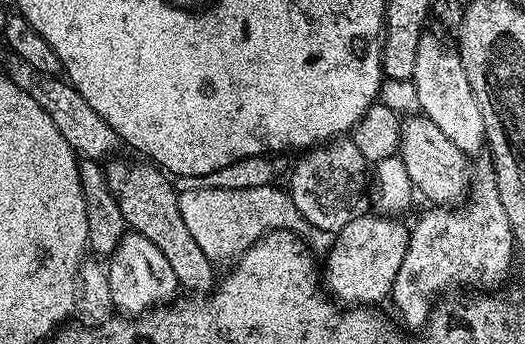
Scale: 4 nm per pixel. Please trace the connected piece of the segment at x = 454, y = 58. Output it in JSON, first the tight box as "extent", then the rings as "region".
{"extent":[413,35,487,155],"region":[[[424,35],[420,39],[420,47],[416,47],[413,85],[418,105],[422,108],[419,110],[432,119],[432,123],[436,123],[436,127],[440,127],[440,131],[444,131],[444,135],[448,135],[448,139],[452,139],[452,143],[456,143],[462,153],[473,155],[481,149],[483,151],[487,144],[485,125],[476,96],[472,93],[472,83],[468,83],[468,75],[457,52],[450,50],[449,53],[442,46],[440,38]]]}

